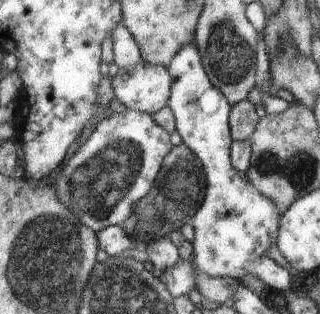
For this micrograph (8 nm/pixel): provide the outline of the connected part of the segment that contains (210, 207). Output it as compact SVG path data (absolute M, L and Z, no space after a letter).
M194 43L181 48L180 53L166 68L172 76L172 96L169 98L168 108L171 108L173 112L176 131L181 135L182 143L187 145L205 166L209 186L207 186L207 196L205 196L203 204L199 206L195 215L190 219L190 223L195 229L195 236L191 241L193 260L180 258L177 266L173 266L170 270L161 274L161 280L165 282L173 296L179 297L188 296L192 289L197 288L201 276L209 276L209 278L230 277L240 282L244 275L252 274L265 283L269 290L283 295L290 288L289 281L292 272L281 268L273 258L269 258L265 254L265 250L271 248L271 244L279 235L280 208L275 201L269 200L248 180L246 173L237 172L232 165L231 147L234 141L229 125L229 114L232 112L232 106L228 104L224 94L212 84L207 70L204 69L200 50Z

